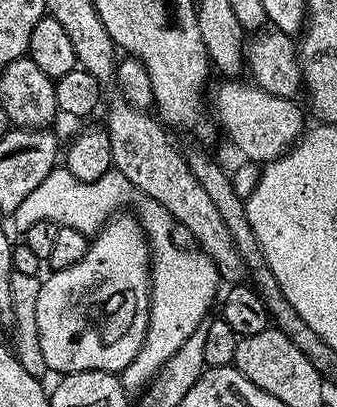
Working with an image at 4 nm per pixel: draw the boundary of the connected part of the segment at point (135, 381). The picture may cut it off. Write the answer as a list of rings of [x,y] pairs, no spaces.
[[[139,195],[136,198],[133,207],[135,205],[143,215],[147,214],[145,236],[152,253],[149,269],[153,274],[153,288],[147,338],[145,343],[141,343],[141,351],[137,351],[137,359],[133,359],[133,363],[129,363],[129,367],[125,367],[121,374],[123,388],[128,391],[139,388],[142,390],[159,370],[177,355],[185,339],[189,339],[189,335],[193,335],[193,331],[200,329],[201,323],[208,320],[210,305],[214,301],[216,304],[221,293],[221,278],[211,258],[202,251],[179,249],[175,246],[171,242],[172,230],[167,230],[169,218],[166,211],[155,204],[152,197]]]

